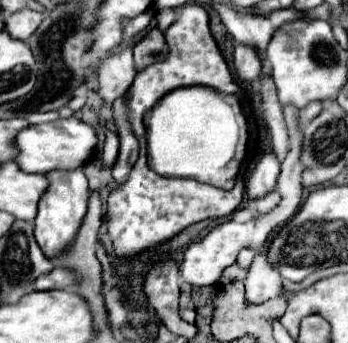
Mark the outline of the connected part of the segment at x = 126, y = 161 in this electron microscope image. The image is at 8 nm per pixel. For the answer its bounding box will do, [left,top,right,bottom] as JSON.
[112,97,138,183]

